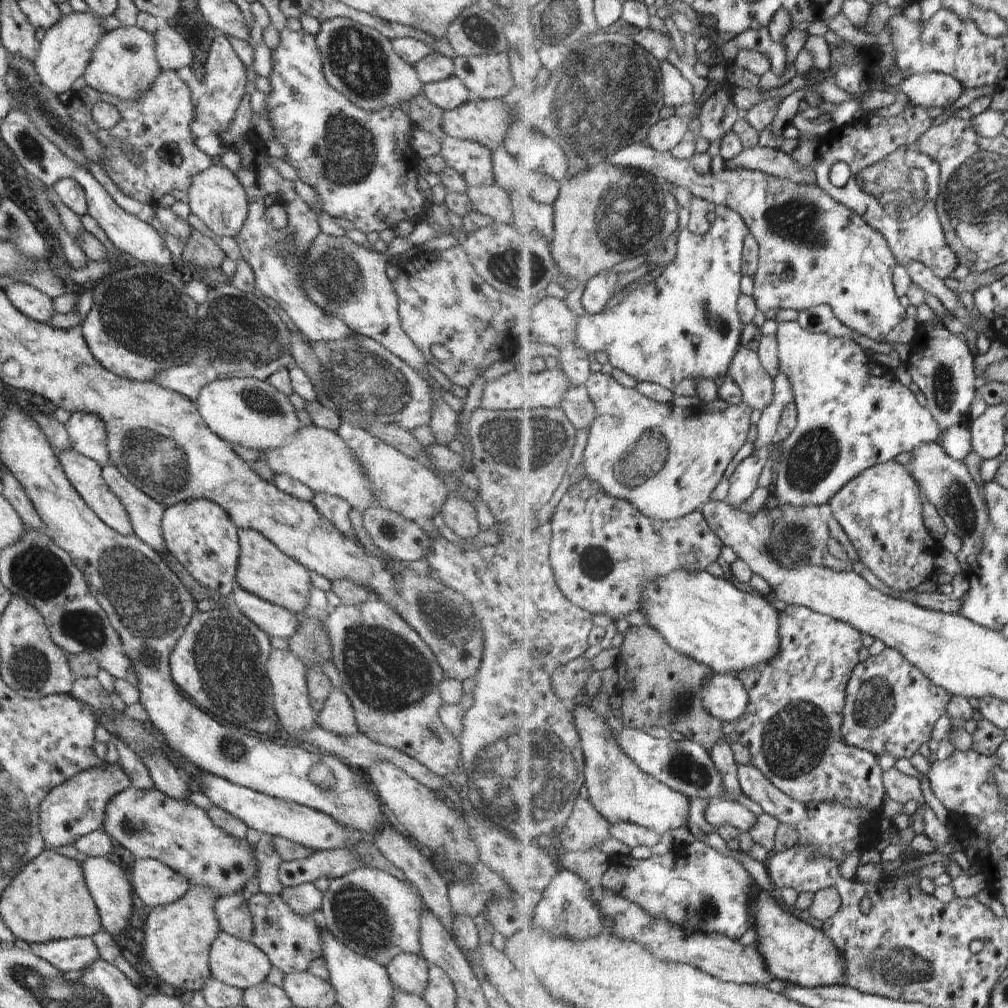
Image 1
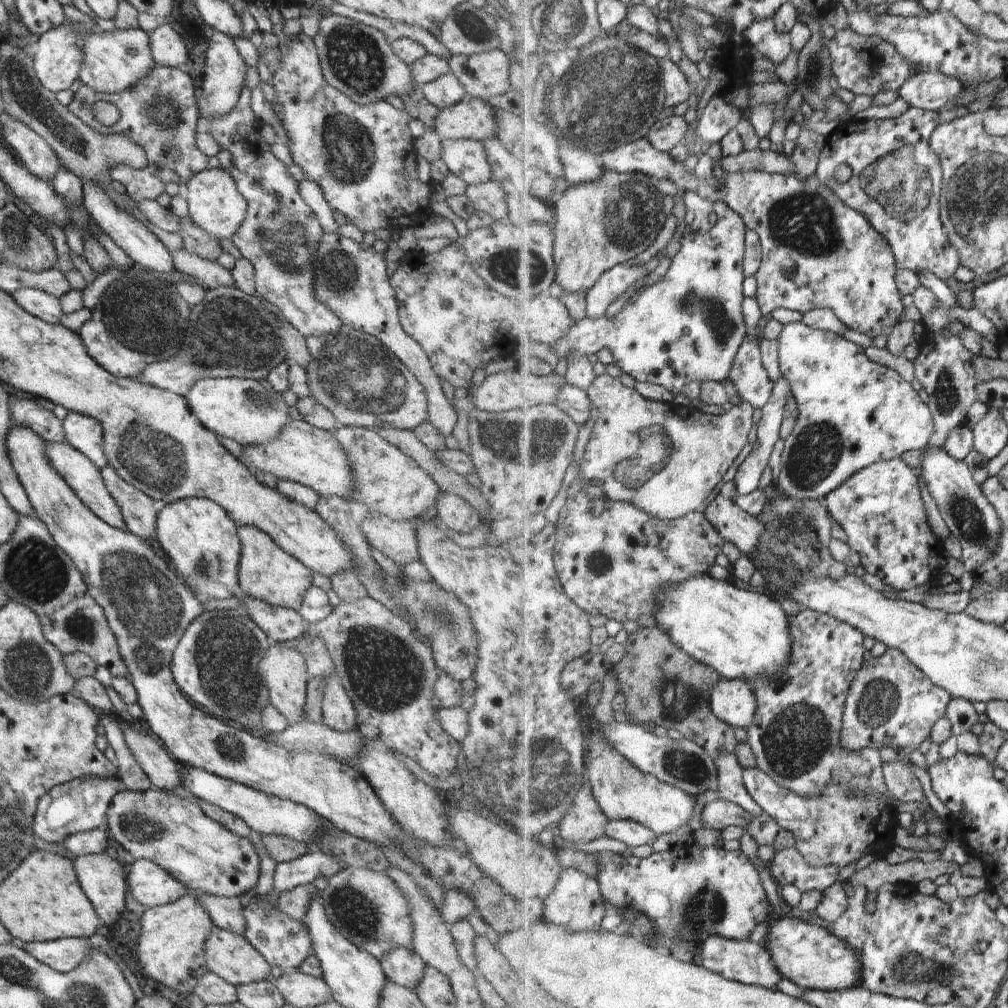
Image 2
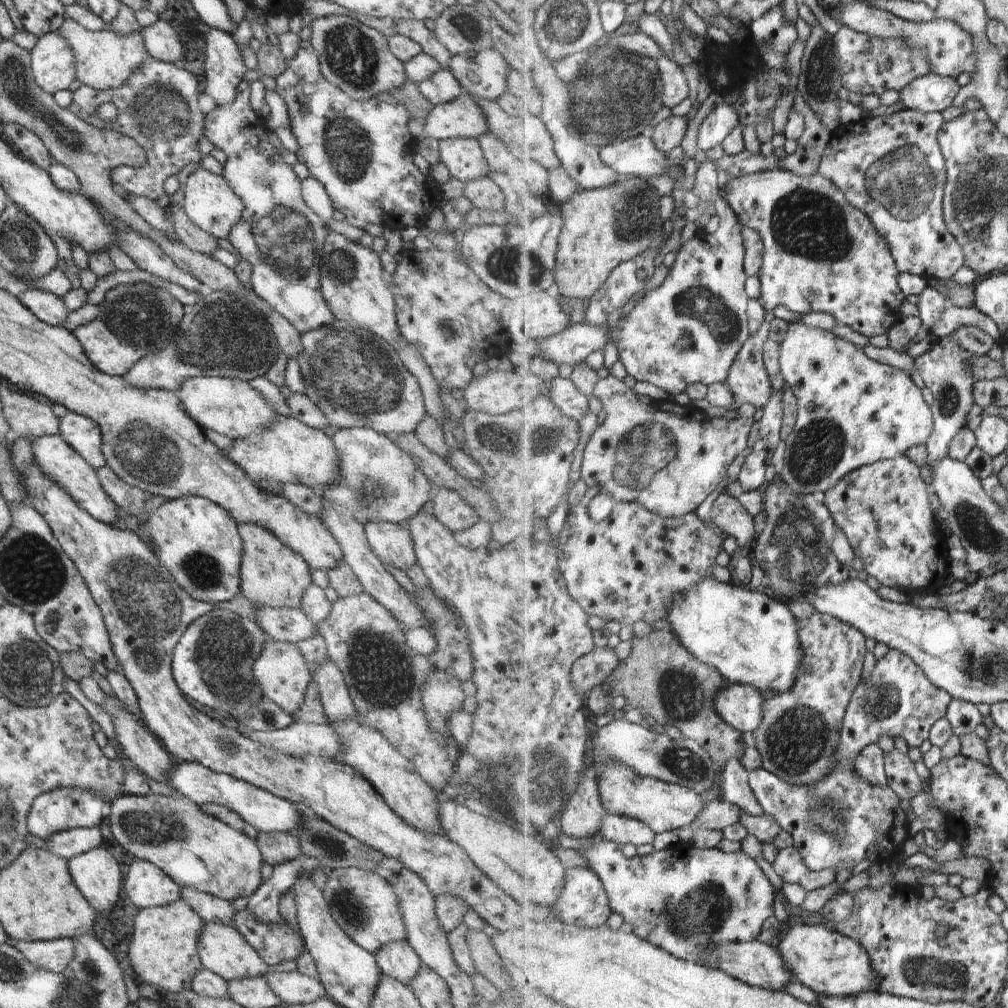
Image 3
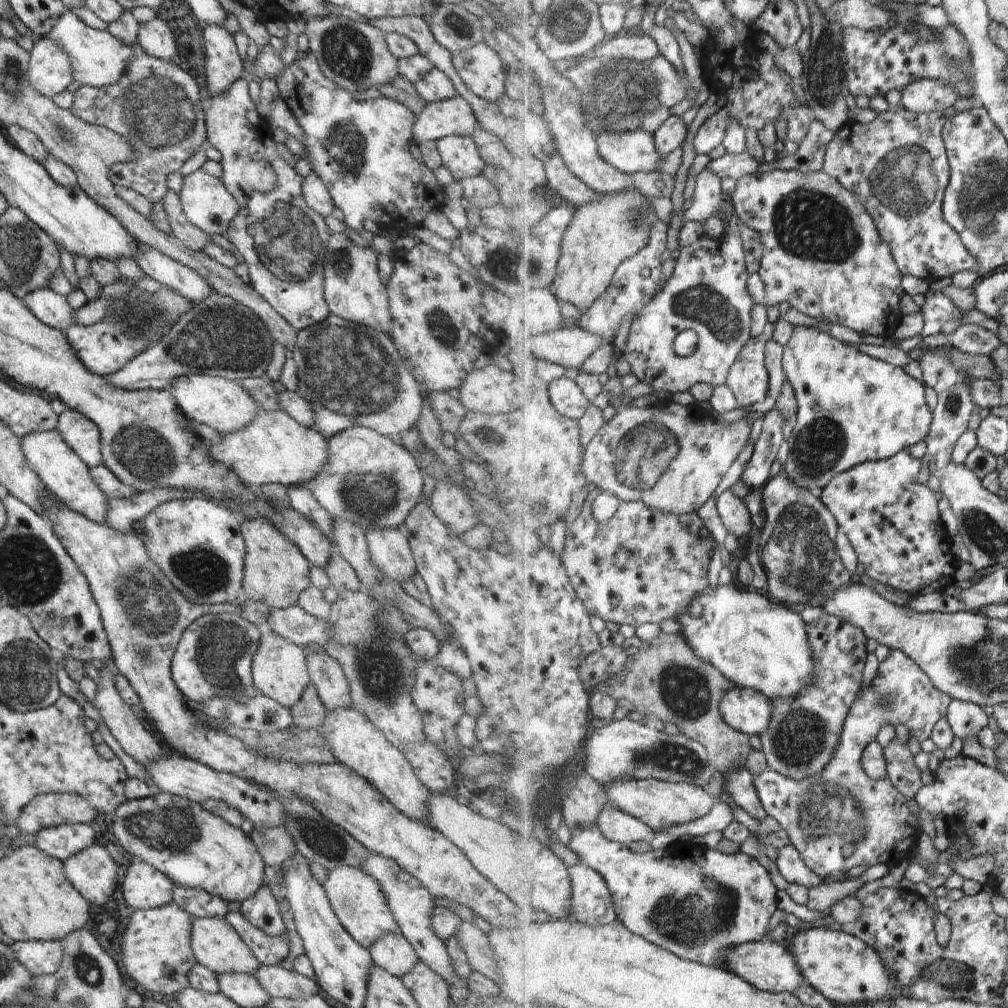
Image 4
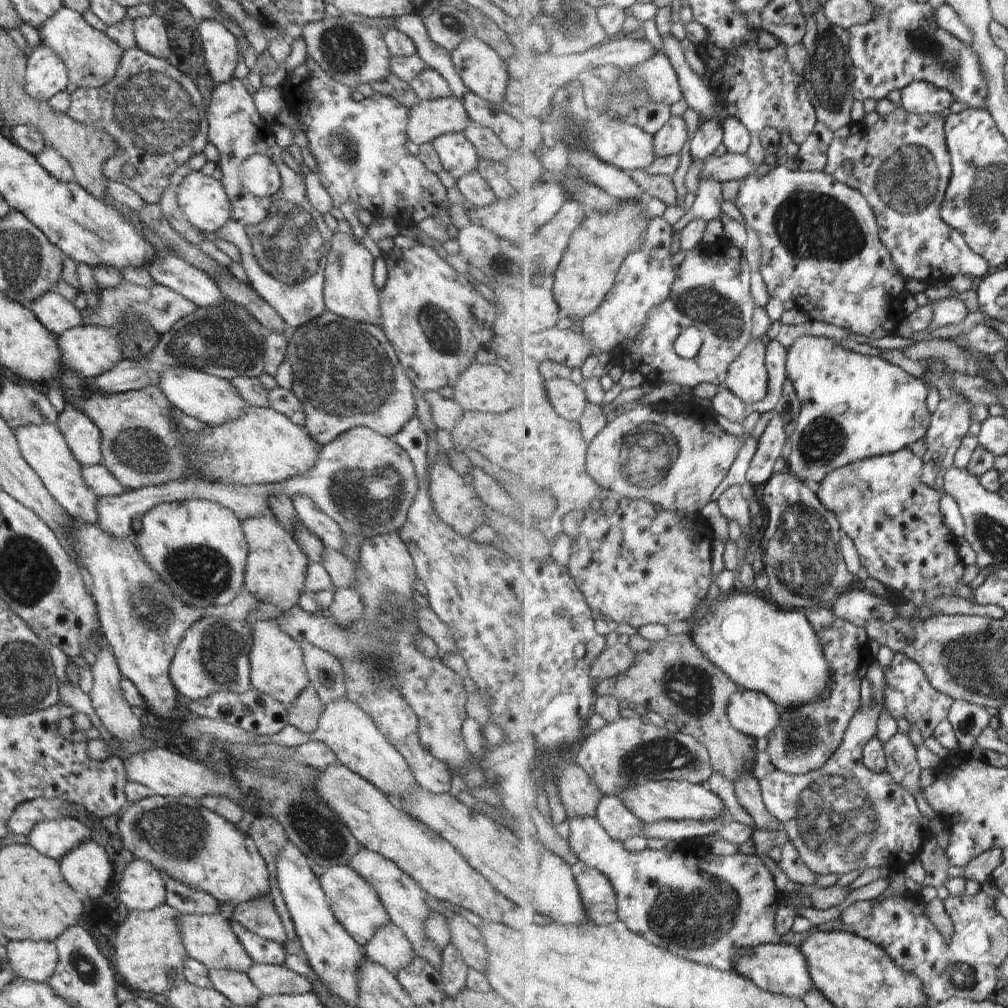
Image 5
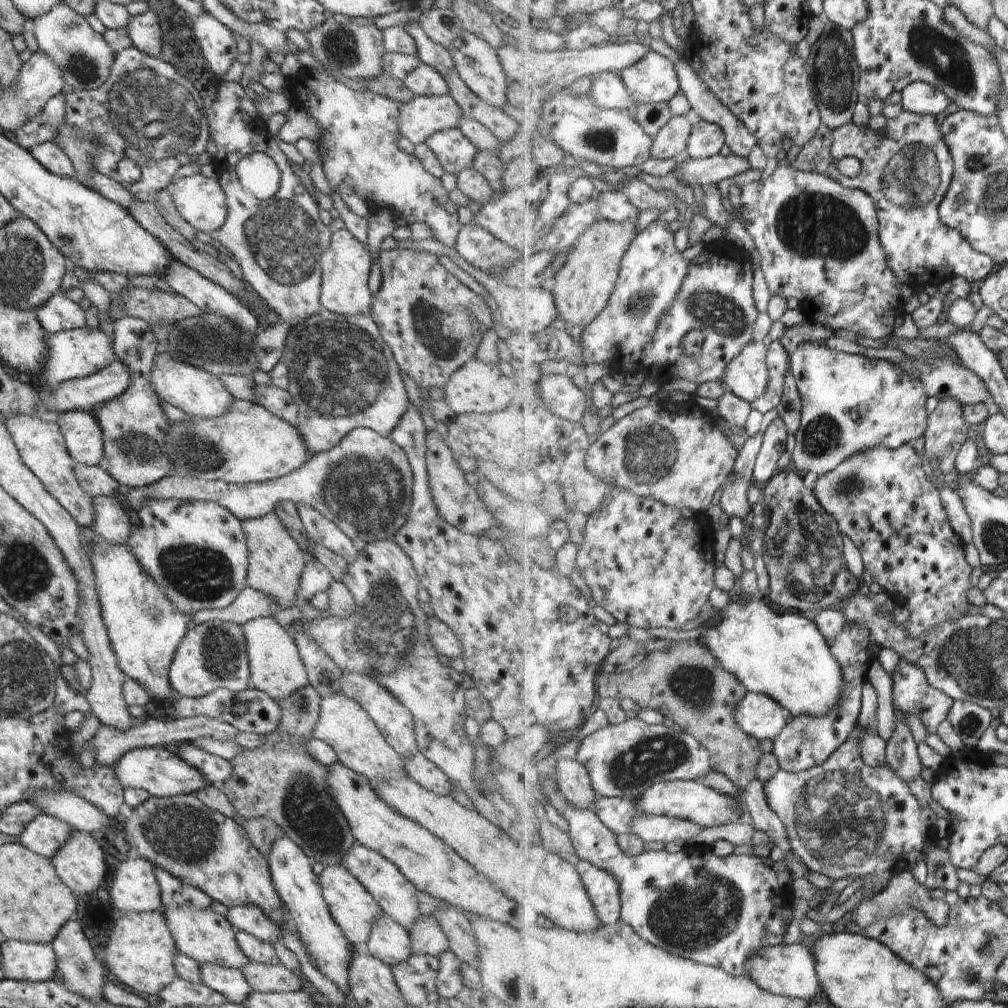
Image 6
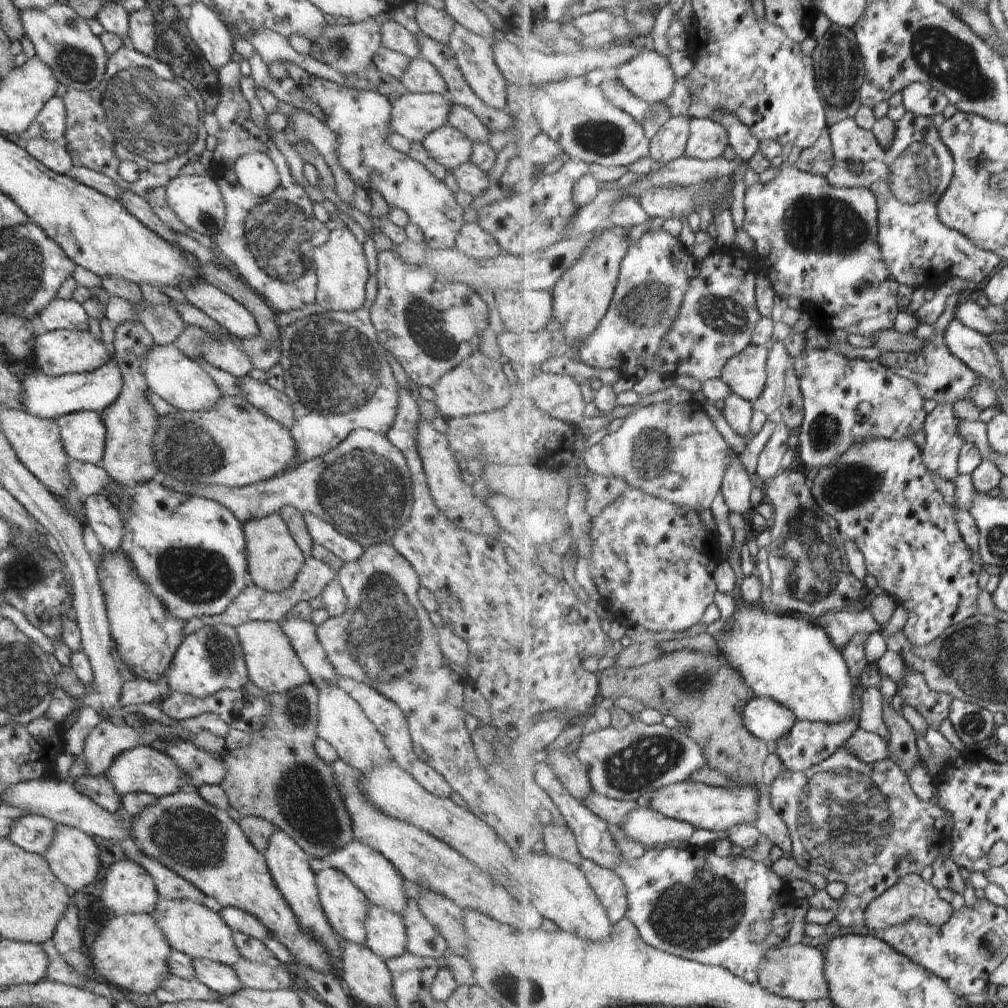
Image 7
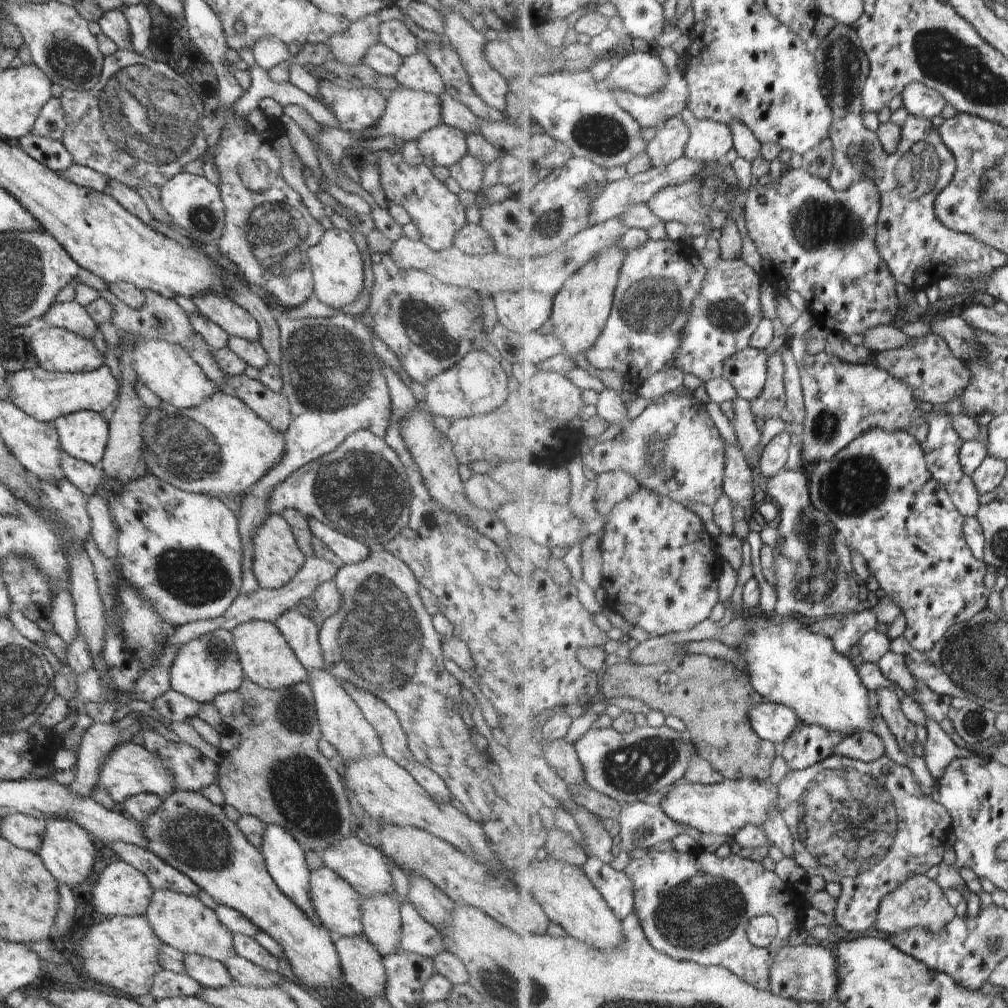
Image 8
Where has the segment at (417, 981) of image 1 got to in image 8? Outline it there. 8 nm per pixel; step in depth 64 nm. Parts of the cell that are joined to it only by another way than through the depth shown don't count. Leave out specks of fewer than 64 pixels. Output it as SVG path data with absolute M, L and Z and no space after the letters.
M396 892L392 897L378 895L362 898L363 936L382 957L402 951L399 948L403 927L399 910L401 903Z

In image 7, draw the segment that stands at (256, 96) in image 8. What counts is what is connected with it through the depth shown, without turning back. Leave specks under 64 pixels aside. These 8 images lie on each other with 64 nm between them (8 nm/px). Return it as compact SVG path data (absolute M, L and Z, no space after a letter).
M258 53L252 54L248 59L251 66L251 77L254 79L256 89L265 88L277 98L278 101L288 103L294 109L302 109L311 112L317 119L322 118L322 111L319 106L302 92L300 86L291 78L276 82L271 74L267 64L260 58Z

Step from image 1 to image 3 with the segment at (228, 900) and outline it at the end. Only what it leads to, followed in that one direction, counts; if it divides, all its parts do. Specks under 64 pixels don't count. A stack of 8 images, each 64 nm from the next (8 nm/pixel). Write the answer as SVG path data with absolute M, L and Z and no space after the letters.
M191 887L180 888L180 900L184 900L205 922L218 922L234 927L234 914L237 911L232 901L197 892Z

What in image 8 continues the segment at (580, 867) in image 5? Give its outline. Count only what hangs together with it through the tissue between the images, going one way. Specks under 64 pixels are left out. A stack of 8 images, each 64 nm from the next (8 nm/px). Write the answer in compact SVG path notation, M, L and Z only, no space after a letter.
M590 857L583 868L611 904L614 912L617 912L618 918L625 921L635 912L635 884L625 870L618 871L610 866L610 862L604 862L598 857Z

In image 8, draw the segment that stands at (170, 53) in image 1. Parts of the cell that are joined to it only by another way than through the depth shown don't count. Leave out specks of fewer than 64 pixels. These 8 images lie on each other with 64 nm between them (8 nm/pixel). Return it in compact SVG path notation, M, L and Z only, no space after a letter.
M140 3L139 5L127 7L125 10L121 8L121 10L129 24L133 50L144 54L144 56L150 56L146 52L148 52L153 35L153 19L147 6Z

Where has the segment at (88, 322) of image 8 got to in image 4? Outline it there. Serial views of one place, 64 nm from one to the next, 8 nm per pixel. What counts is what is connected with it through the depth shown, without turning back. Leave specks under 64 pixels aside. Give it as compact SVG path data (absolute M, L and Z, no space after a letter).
M46 287L27 293L21 301L49 327L65 331L75 324L73 308L60 294Z

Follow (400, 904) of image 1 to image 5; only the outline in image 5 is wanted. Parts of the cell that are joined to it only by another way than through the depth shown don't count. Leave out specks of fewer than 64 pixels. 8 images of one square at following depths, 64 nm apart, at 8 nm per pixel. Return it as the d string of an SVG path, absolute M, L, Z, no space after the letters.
M334 865L325 869L319 878L322 890L328 897L330 908L336 920L346 932L363 948L372 940L380 927L391 922L378 893L350 865Z

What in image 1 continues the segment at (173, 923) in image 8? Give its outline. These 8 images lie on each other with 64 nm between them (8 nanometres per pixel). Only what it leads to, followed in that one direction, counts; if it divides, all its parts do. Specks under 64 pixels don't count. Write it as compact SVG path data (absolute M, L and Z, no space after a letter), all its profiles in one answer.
M224 931L210 945L208 956L211 976L240 990L266 981L273 965L252 943Z

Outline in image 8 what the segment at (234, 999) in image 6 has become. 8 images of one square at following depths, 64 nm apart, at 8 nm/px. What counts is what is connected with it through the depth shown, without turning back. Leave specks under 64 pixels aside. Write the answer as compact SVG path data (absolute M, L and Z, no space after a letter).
M186 954L183 961L185 973L203 987L219 989L238 984L221 962L190 954Z

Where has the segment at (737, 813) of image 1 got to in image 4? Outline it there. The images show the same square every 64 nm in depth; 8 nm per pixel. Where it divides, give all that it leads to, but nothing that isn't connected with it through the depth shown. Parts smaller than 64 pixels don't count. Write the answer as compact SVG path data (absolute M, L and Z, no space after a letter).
M717 800L715 804L715 808L712 809L706 816L703 816L702 818L699 818L696 822L688 823L685 825L678 825L676 827L672 827L668 831L662 831L662 832L668 832L668 834L673 834L674 836L677 836L678 838L684 836L684 834L692 834L693 836L700 836L703 834L708 834L708 832L720 832L723 833L725 830L732 824L734 821L736 821L736 815L735 810L730 806L728 803L723 803L720 800Z

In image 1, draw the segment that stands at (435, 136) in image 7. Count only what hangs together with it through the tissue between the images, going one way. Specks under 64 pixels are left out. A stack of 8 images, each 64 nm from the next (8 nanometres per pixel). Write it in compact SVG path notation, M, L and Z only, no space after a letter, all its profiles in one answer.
M444 138L439 153L449 171L455 170L464 178L468 187L487 186L495 183L490 150L476 141Z

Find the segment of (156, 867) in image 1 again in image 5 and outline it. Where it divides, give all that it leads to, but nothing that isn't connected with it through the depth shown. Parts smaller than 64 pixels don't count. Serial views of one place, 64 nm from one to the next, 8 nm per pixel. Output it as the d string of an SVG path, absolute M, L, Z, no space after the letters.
M140 858L126 866L118 893L118 900L130 911L149 911L166 903L161 873Z

